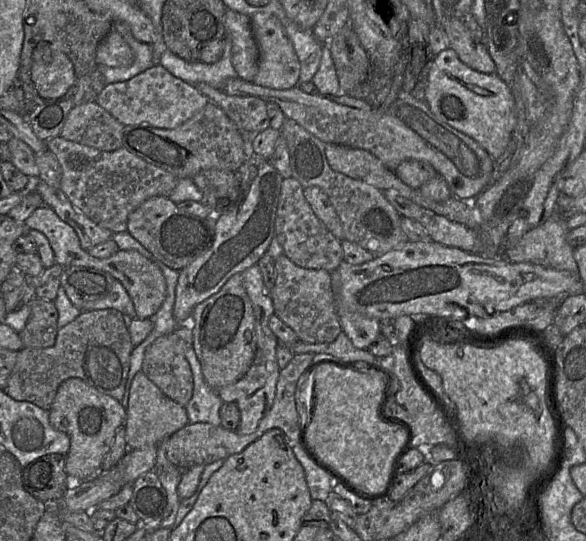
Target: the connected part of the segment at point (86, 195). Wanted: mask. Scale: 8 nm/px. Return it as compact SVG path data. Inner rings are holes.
M61 136L45 143L62 167L60 189L79 211L113 233L126 232L131 212L150 197L169 197L177 184L177 177L132 154L123 146L105 151Z

